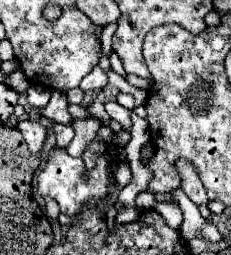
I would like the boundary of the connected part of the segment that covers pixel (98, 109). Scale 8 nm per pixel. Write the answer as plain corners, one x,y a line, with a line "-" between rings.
101,90
95,99
95,102
93,102
91,106
87,107
87,111
91,116
100,119
104,122
104,124
107,124
110,122
111,118
105,111
103,101
105,101
105,94

